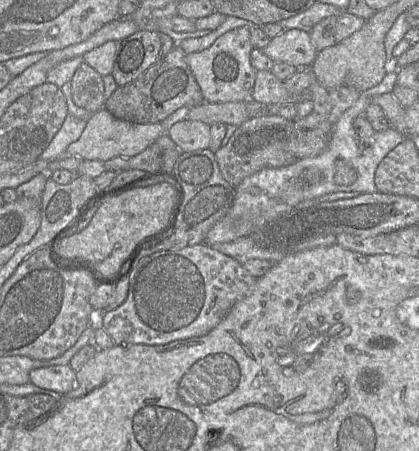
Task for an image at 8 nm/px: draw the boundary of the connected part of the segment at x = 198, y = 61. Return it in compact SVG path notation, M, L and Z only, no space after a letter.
M239 27L221 35L208 49L186 55L185 61L201 89L205 102L253 101L252 91L257 71L251 65L253 48L250 35L250 27Z

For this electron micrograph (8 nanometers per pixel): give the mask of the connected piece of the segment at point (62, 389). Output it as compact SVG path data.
M69 364L35 368L29 377L34 385L61 395L70 392L76 383L76 372Z

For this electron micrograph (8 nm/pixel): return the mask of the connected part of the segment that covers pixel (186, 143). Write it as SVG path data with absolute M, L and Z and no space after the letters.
M184 119L175 123L168 130L168 136L181 152L202 150L209 147L210 127L201 121Z

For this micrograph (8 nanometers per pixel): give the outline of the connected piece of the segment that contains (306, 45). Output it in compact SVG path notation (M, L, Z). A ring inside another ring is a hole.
M299 29L283 31L262 50L274 63L284 62L298 69L310 68L318 54L310 33Z

